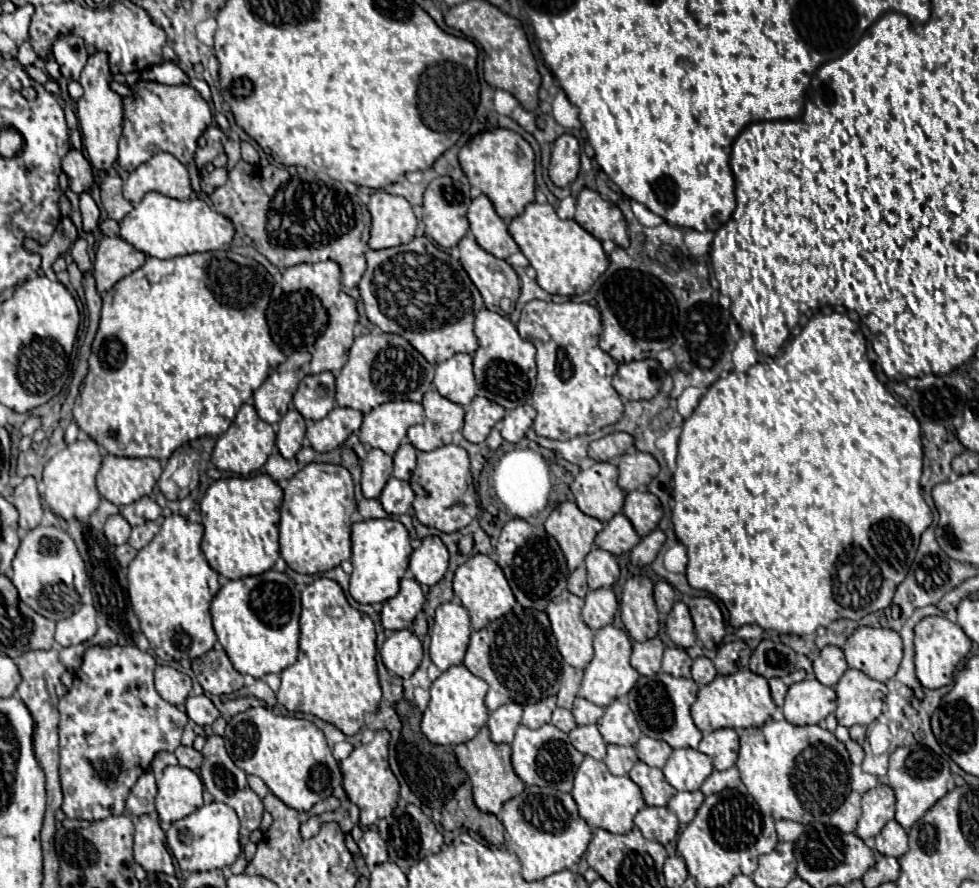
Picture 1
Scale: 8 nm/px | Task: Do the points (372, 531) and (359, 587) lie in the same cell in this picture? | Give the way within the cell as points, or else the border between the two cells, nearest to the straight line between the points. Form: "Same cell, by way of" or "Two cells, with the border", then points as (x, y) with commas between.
Same cell, by way of (370, 559)

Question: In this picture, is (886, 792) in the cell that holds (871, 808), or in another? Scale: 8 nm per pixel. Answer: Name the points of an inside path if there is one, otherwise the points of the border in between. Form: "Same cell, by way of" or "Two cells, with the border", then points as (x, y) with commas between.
Same cell, by way of (875, 808)

